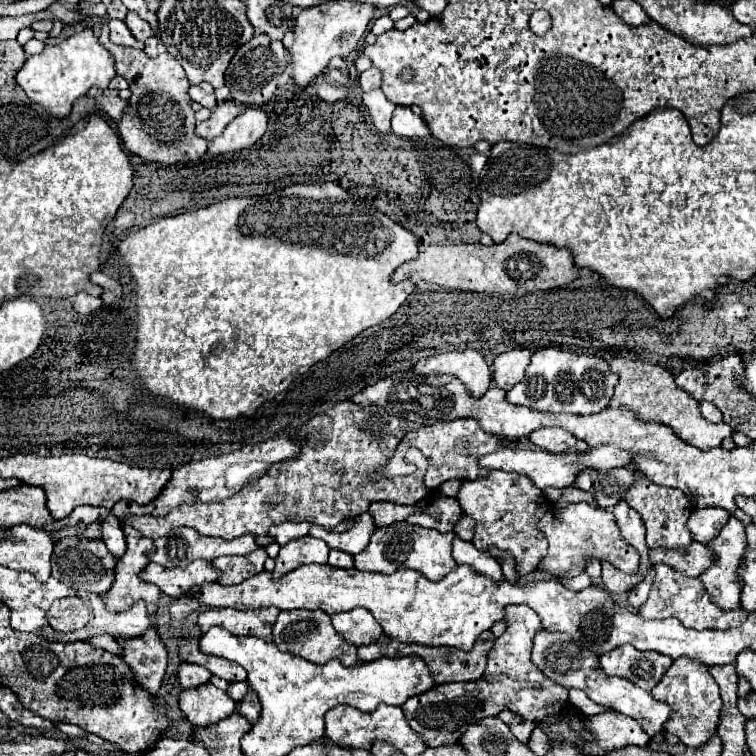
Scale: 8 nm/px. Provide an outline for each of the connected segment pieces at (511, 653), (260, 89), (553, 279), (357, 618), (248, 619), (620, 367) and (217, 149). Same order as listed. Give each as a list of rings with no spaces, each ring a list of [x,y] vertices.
[[[512,604],[506,608],[504,614],[506,614],[506,632],[494,640],[494,646],[488,652],[486,672],[480,680],[434,686],[432,690],[404,702],[402,710],[404,716],[408,718],[408,724],[412,724],[412,728],[424,736],[424,742],[430,748],[458,742],[462,732],[470,724],[486,716],[496,716],[502,710],[512,710],[524,720],[540,722],[544,716],[560,714],[568,706],[568,690],[548,680],[530,660],[532,640],[536,632],[542,630],[536,612],[528,606]]]
[[[256,34],[250,42],[242,44],[236,50],[226,70],[226,86],[230,88],[232,100],[248,104],[248,106],[266,104],[274,96],[278,76],[284,72],[286,64],[288,64],[288,52],[282,46],[282,42],[272,40],[270,36],[264,36],[264,34]]]
[[[510,234],[502,244],[492,244],[492,246],[482,246],[482,244],[428,246],[418,254],[416,260],[402,264],[392,274],[392,282],[424,280],[452,290],[472,290],[472,292],[504,296],[560,288],[572,282],[576,274],[578,268],[572,262],[570,250],[538,244],[534,240],[520,238],[518,234]]]
[[[356,608],[352,612],[340,612],[332,616],[332,626],[336,628],[338,634],[342,634],[350,644],[364,646],[380,640],[384,636],[380,624],[376,624],[376,618],[364,610]]]
[[[214,608],[206,610],[198,618],[198,626],[206,632],[212,626],[220,626],[236,636],[256,636],[266,642],[272,642],[272,626],[276,616],[280,614],[278,608],[260,608],[260,610],[234,610],[234,608]]]
[[[614,358],[610,362],[610,372],[618,374],[620,380],[614,388],[614,396],[610,400],[610,406],[620,406],[628,408],[636,414],[638,420],[644,422],[658,422],[666,424],[676,432],[676,436],[682,436],[686,444],[694,444],[700,450],[710,450],[722,444],[724,438],[732,436],[732,428],[724,422],[712,424],[706,422],[700,416],[700,404],[684,390],[680,390],[674,384],[674,376],[662,368],[662,366],[652,366],[640,360],[626,360],[626,358]]]
[[[246,108],[242,114],[238,114],[224,132],[214,138],[208,146],[210,156],[220,154],[234,154],[246,148],[252,148],[266,132],[268,116],[260,108]]]

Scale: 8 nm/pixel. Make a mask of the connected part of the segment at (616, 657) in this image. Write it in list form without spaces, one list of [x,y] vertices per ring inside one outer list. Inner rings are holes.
[[[626,644],[600,656],[600,666],[608,676],[620,676],[644,690],[652,690],[670,668],[672,658],[658,652],[640,652]]]

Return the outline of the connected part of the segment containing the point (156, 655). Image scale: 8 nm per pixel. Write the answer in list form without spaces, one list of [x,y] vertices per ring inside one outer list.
[[[148,630],[144,636],[138,636],[134,640],[120,638],[118,644],[124,648],[124,660],[134,670],[138,684],[142,684],[152,696],[156,696],[168,660],[166,648],[160,642],[156,630]]]

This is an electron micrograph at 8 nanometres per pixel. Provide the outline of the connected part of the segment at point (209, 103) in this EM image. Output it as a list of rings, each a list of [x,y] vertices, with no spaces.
[[[200,82],[200,84],[192,84],[190,86],[190,98],[194,102],[200,102],[204,108],[214,108],[216,106],[216,98],[214,98],[214,88],[208,82]]]

